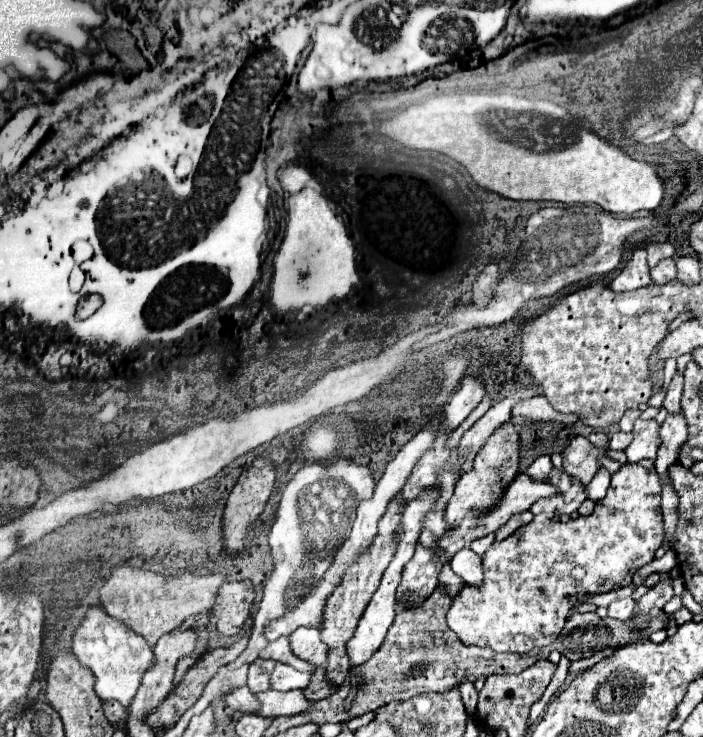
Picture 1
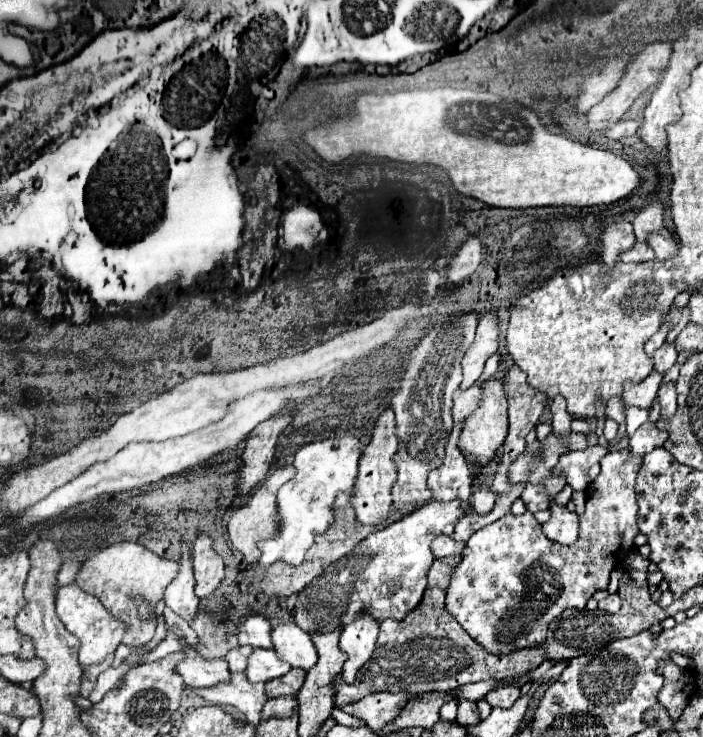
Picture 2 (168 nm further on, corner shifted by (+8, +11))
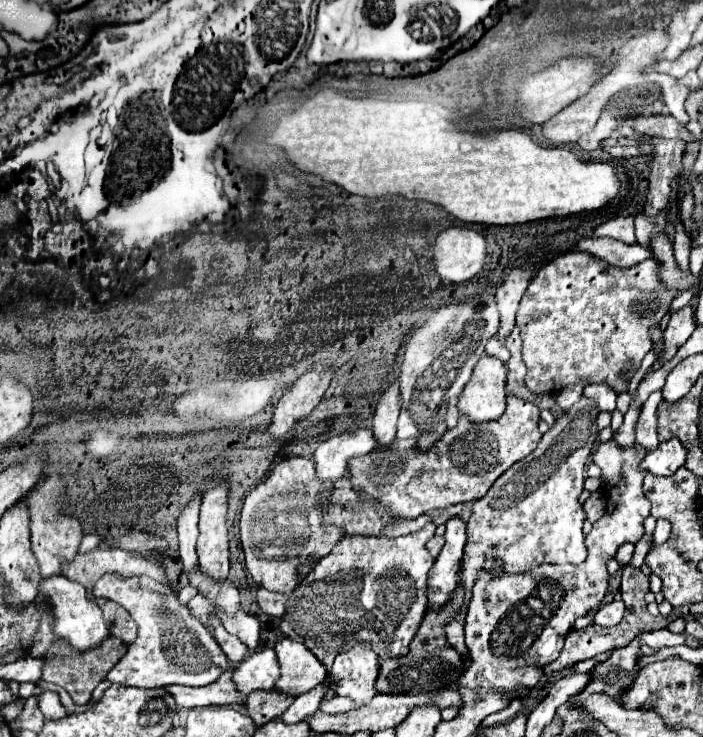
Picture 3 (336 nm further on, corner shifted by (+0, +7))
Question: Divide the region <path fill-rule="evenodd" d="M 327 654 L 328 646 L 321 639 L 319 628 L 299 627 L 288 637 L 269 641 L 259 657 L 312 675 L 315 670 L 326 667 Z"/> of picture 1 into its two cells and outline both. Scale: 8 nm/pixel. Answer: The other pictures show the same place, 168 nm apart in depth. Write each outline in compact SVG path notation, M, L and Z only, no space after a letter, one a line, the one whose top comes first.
M299 627L288 636L288 641L294 656L305 660L316 670L326 667L328 646L321 639L319 628Z
M281 637L269 641L269 644L259 652L259 657L273 660L274 663L288 664L288 666L292 666L293 668L296 668L296 670L309 672L311 675L316 670L315 667L305 663L305 660L301 660L301 658L292 654L288 637Z

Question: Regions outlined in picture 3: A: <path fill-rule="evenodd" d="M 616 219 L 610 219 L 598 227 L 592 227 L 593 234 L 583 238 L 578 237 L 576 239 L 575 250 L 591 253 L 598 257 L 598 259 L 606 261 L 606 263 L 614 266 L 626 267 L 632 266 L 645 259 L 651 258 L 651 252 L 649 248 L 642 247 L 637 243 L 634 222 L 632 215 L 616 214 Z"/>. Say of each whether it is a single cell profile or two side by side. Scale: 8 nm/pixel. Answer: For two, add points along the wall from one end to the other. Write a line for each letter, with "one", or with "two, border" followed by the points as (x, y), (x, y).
A: two, border (592, 235), (610, 237), (628, 244), (636, 243)

